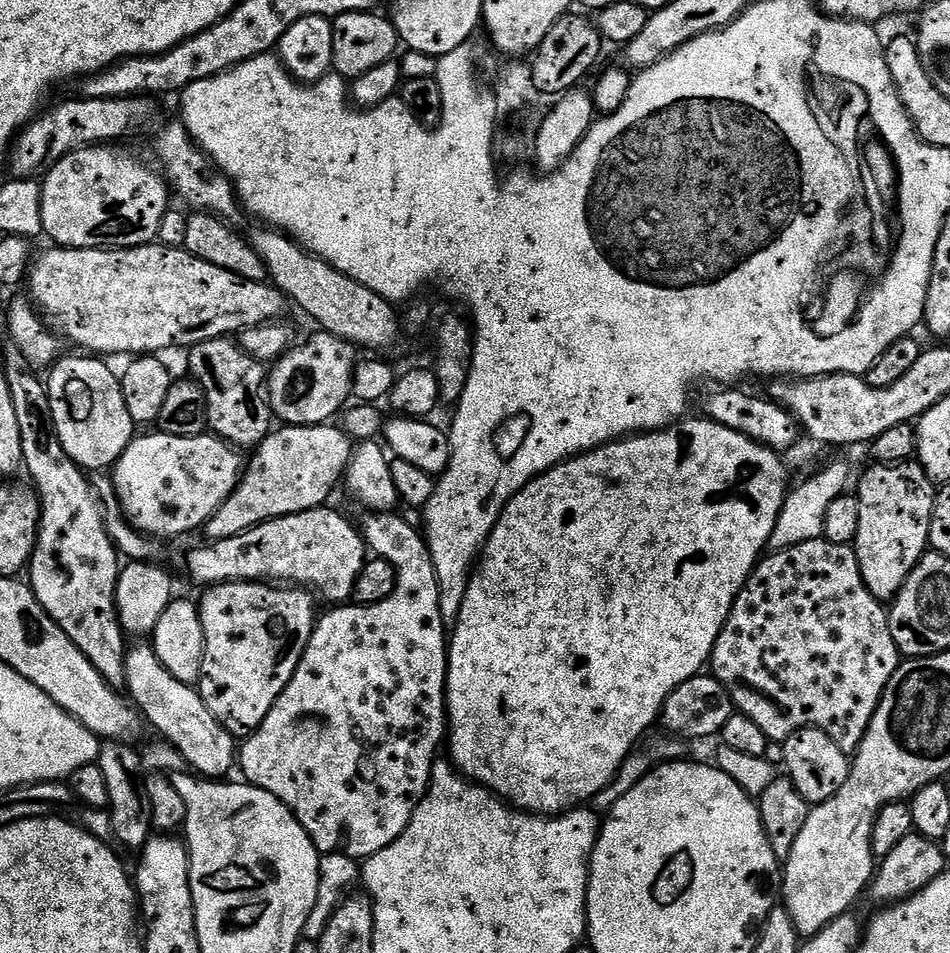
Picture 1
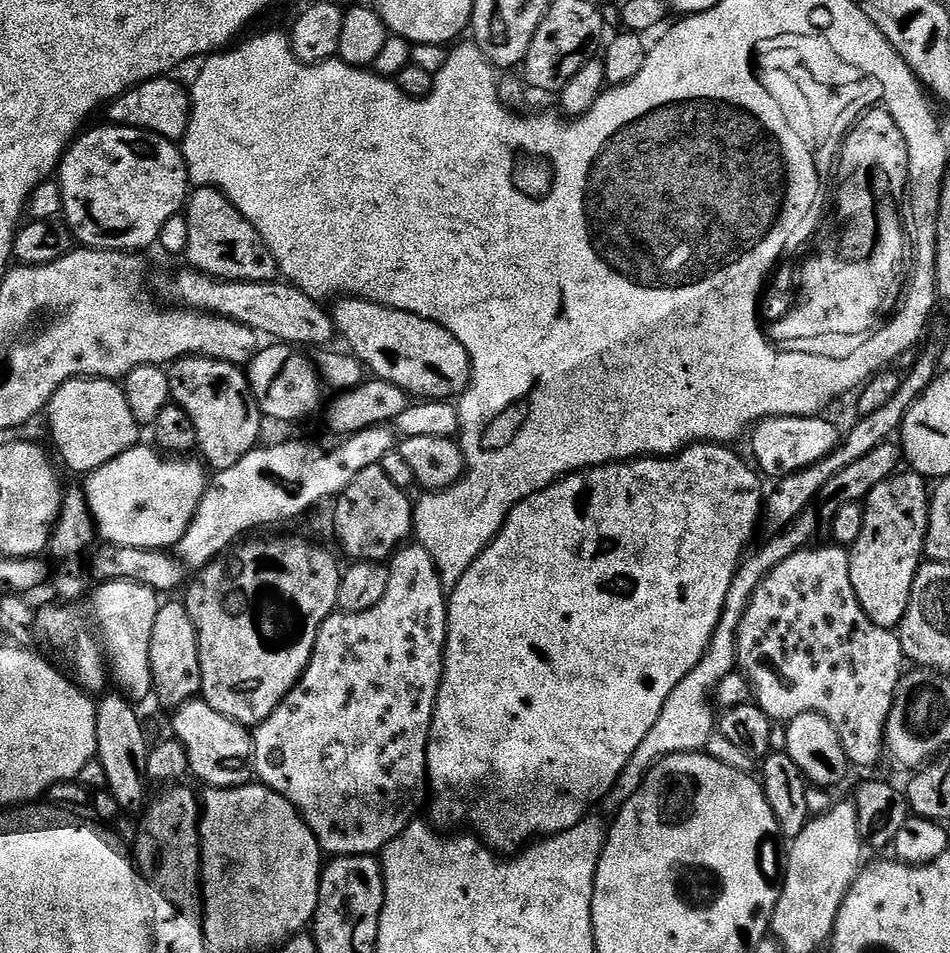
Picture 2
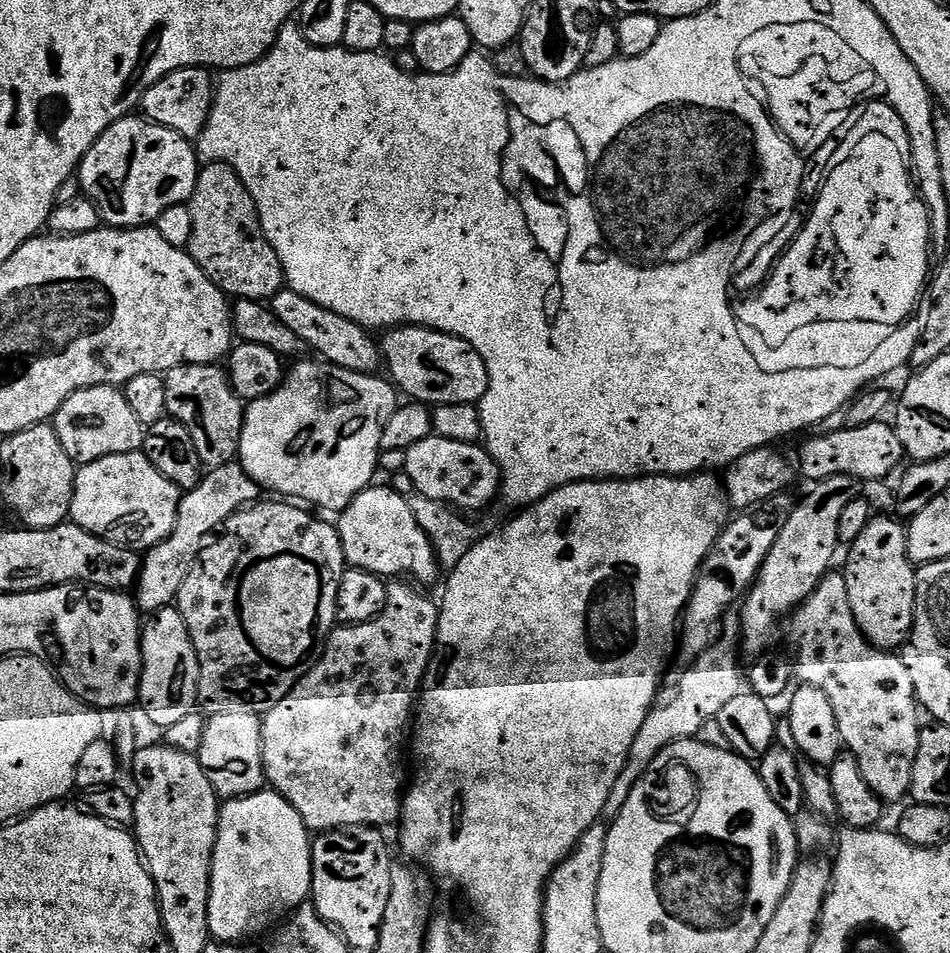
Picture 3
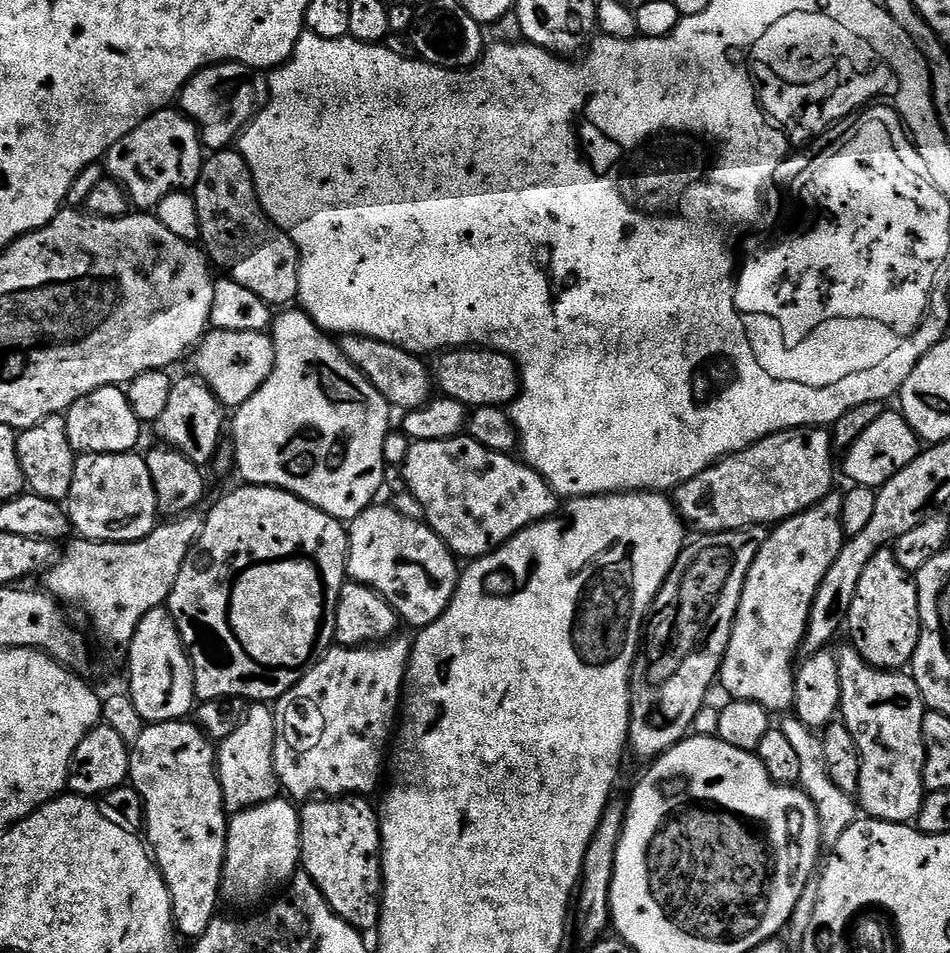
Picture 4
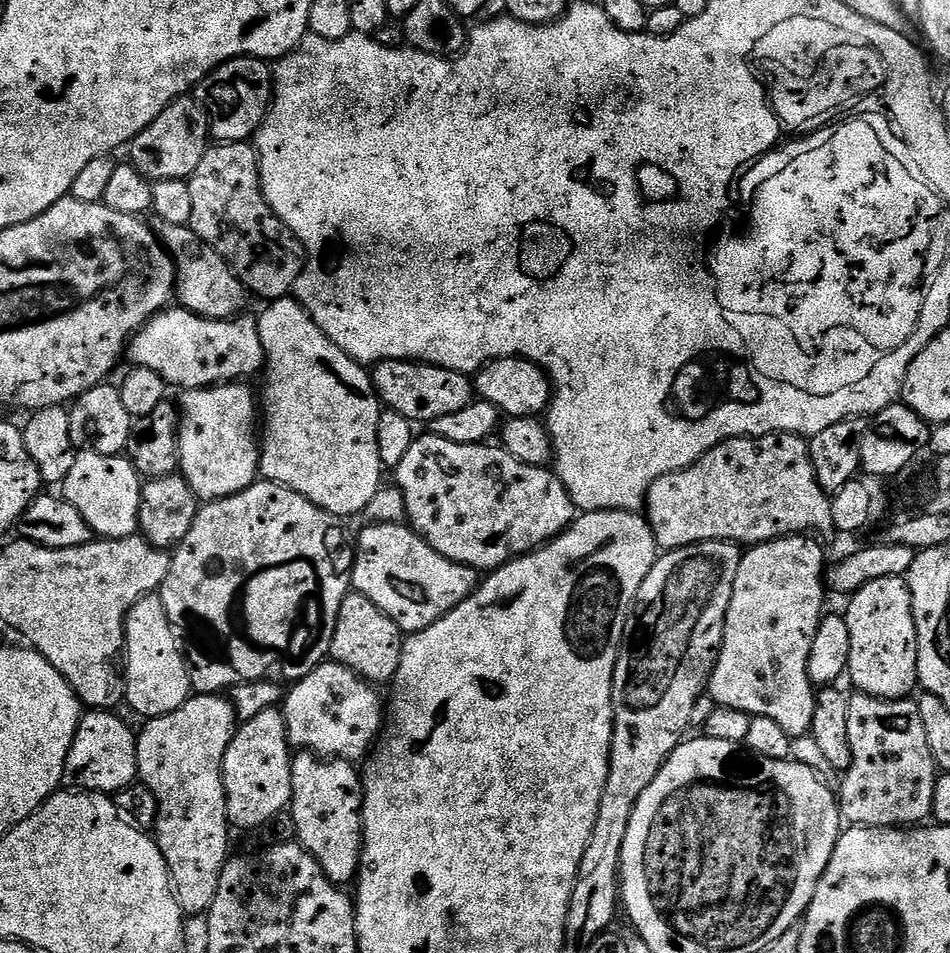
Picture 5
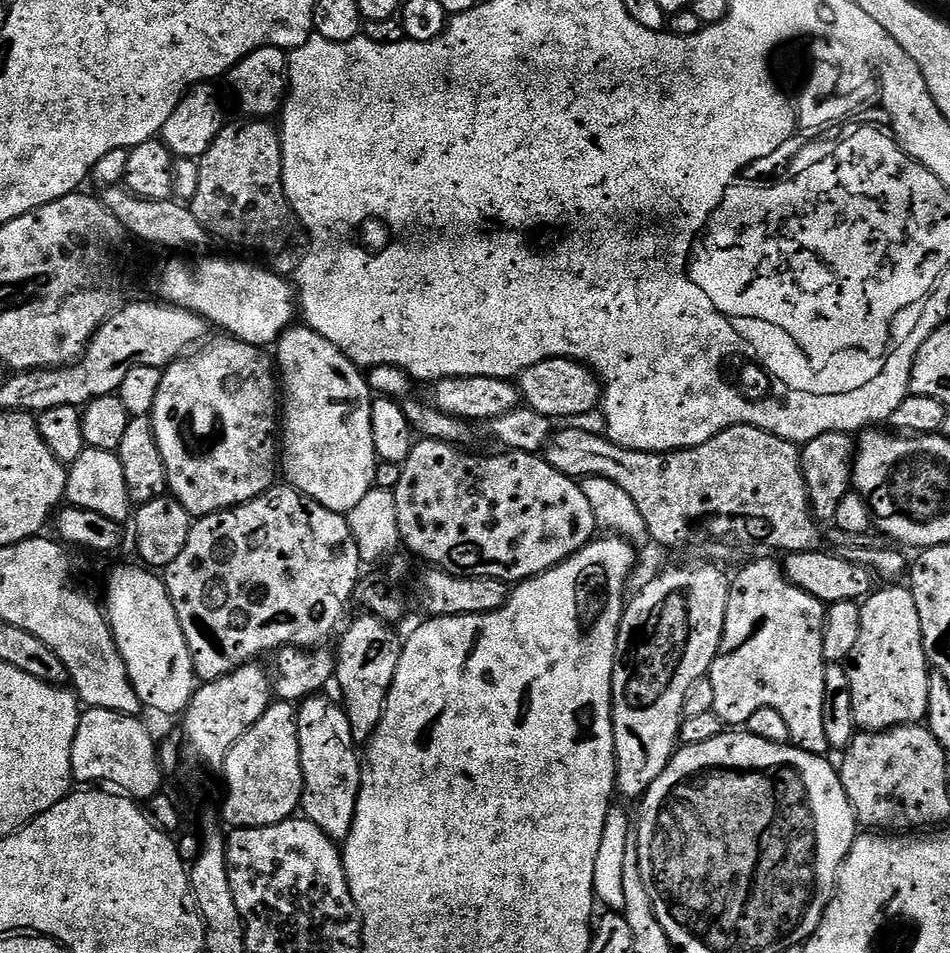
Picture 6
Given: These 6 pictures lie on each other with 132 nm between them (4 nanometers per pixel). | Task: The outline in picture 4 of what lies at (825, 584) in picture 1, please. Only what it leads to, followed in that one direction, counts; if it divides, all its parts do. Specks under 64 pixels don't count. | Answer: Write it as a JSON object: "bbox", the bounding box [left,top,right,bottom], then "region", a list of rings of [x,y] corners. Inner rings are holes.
{"bbox":[838,646,926,824],"region":[[[851,646],[839,649],[838,678],[840,679],[839,719],[854,734],[860,755],[860,786],[858,808],[865,817],[895,824],[912,824],[926,795],[924,786],[924,735],[922,722],[926,705],[911,675],[900,670],[875,668],[868,664]]]}

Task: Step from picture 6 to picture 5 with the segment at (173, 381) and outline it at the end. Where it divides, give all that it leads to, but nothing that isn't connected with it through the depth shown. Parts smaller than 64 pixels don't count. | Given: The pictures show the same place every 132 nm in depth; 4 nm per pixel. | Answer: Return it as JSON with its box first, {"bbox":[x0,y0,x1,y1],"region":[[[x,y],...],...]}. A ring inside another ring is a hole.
{"bbox":[178,382,260,502],"region":[[[244,382],[214,384],[210,388],[193,388],[185,391],[178,400],[182,409],[182,427],[180,430],[179,475],[194,490],[201,501],[211,502],[238,494],[257,483],[260,470],[260,449],[258,443],[258,400],[252,397],[249,385]]]}

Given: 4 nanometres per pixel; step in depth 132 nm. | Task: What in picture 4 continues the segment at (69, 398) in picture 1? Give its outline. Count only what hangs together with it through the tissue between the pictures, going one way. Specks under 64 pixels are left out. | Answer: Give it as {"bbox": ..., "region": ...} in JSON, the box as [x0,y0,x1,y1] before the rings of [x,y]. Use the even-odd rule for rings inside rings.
{"bbox":[66,386,142,454],"region":[[[113,386],[111,388],[99,388],[90,394],[86,394],[82,398],[78,398],[78,402],[74,402],[69,406],[66,415],[66,434],[70,438],[70,446],[78,454],[118,454],[119,452],[131,452],[137,446],[140,440],[140,428],[142,421],[134,414],[134,410],[130,410],[130,402],[128,401],[127,391],[123,387]]]}

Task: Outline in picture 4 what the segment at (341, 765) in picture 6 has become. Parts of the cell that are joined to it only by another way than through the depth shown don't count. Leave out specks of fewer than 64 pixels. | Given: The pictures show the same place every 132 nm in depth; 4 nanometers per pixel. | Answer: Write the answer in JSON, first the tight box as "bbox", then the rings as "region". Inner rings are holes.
{"bbox":[299,795,384,934],"region":[[[354,795],[307,801],[299,809],[300,862],[328,905],[350,926],[368,934],[380,923],[384,877],[380,871],[380,818],[377,809],[364,800]]]}

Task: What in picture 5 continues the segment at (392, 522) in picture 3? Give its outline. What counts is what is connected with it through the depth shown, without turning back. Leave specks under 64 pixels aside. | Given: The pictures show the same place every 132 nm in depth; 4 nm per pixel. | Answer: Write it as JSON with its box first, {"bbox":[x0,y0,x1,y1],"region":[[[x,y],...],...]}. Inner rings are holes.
{"bbox":[351,523,478,632],"region":[[[369,523],[354,540],[351,587],[382,610],[401,632],[426,630],[459,608],[478,583],[478,572],[434,550],[407,523]]]}

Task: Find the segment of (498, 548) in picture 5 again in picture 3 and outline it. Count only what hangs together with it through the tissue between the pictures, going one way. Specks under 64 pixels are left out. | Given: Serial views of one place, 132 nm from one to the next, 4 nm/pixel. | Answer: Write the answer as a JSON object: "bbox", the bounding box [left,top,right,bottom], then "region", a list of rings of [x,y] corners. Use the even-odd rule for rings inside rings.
{"bbox":[404,434,502,513],"region":[[[435,434],[408,448],[404,472],[419,495],[465,513],[486,507],[502,488],[500,468],[492,461],[487,447],[479,443],[454,442]]]}

